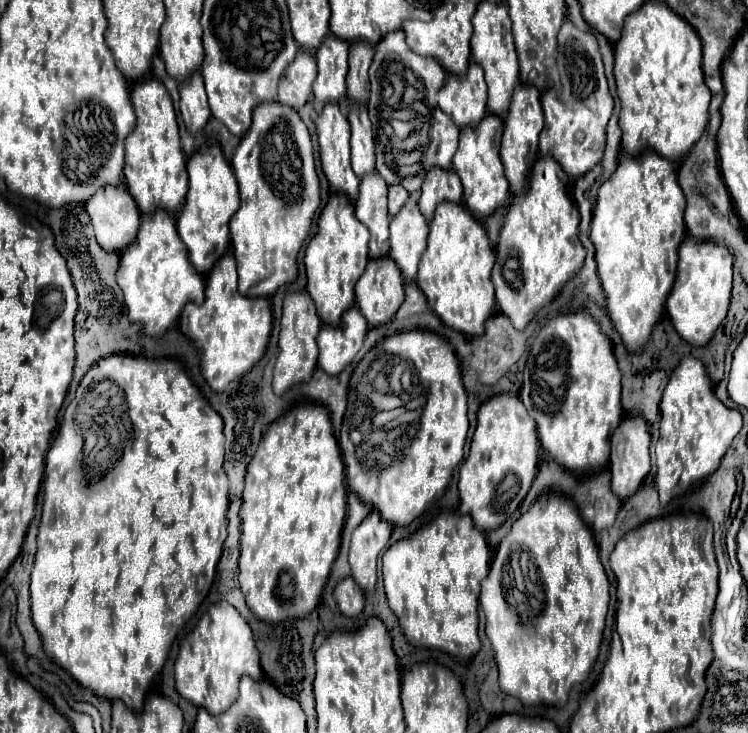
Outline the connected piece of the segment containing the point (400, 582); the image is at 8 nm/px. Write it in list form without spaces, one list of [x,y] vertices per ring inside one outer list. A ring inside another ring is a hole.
[[[442,512],[410,538],[396,542],[384,552],[382,576],[388,604],[400,620],[408,640],[416,646],[442,650],[452,654],[460,662],[470,660],[480,650],[478,638],[478,594],[480,582],[486,578],[490,568],[490,550],[486,546],[484,534],[474,526],[472,518],[458,516],[454,512]]]

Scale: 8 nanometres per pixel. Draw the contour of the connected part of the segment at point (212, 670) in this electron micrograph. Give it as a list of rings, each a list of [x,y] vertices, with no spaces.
[[[216,602],[202,616],[192,636],[180,644],[174,664],[176,690],[194,706],[206,708],[210,714],[220,714],[234,702],[242,676],[254,680],[262,680],[264,676],[252,630],[228,602]]]

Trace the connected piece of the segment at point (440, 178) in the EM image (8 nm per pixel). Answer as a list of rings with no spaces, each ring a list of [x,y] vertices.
[[[438,166],[426,172],[422,194],[420,194],[420,210],[430,220],[438,202],[460,202],[462,200],[462,186],[460,178],[452,170],[442,170]]]

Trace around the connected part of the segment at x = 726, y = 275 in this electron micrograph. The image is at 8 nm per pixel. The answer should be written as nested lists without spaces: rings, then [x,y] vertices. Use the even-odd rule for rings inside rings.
[[[686,236],[678,248],[678,270],[666,300],[666,312],[676,332],[694,346],[704,346],[726,318],[732,292],[732,254],[726,246]]]

